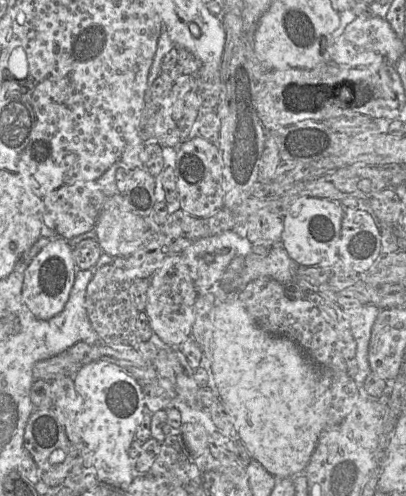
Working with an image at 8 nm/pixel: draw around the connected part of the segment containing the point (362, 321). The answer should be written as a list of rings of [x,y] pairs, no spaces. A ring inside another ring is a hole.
[[[349,304],[343,306],[342,311],[356,343],[356,373],[353,380],[361,394],[367,375],[372,373],[368,361],[368,347],[371,330],[380,309],[374,304]]]

